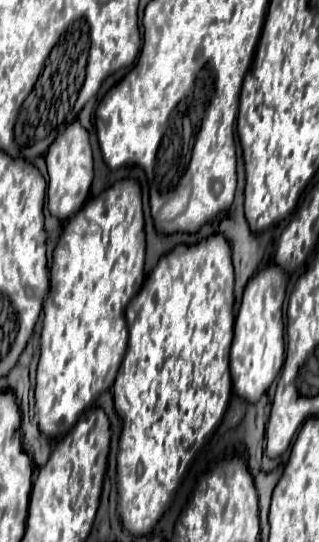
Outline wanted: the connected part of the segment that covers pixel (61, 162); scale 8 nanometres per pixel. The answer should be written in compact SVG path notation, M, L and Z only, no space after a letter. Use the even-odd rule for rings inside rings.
M73 121L65 133L61 133L55 143L49 147L47 155L47 171L49 171L49 189L47 189L47 207L53 217L65 221L73 217L87 201L91 181L93 181L93 151L89 143L89 133L81 127L79 121Z

